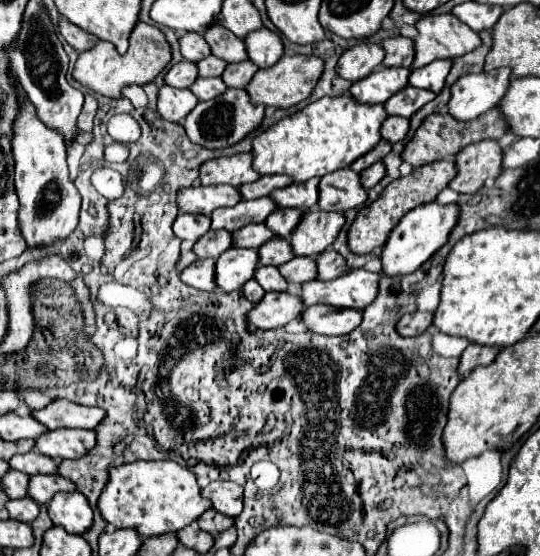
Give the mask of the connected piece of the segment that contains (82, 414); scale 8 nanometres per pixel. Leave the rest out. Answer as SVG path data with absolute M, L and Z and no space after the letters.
M53 400L41 410L33 410L31 416L39 420L43 426L49 430L57 428L89 428L93 430L105 416L101 408L91 408L91 406L81 406L69 400Z

